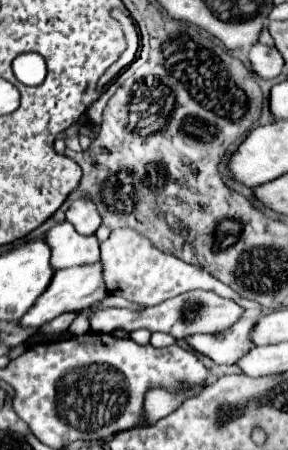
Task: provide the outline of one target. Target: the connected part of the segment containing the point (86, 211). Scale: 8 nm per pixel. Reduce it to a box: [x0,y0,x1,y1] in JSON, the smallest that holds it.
[66,200,100,236]

